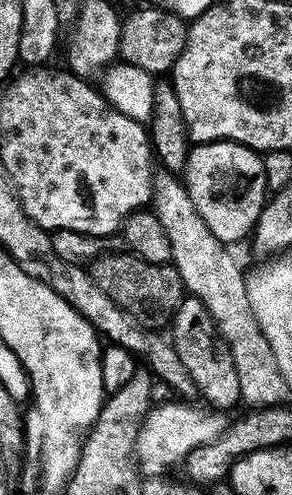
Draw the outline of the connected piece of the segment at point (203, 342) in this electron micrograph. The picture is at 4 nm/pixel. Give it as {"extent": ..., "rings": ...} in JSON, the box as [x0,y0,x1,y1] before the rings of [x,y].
{"extent":[172,297,243,412],"rings":[[[187,297],[178,309],[172,329],[172,341],[176,352],[180,352],[180,360],[188,367],[192,380],[196,380],[196,388],[203,399],[207,398],[209,405],[223,412],[230,412],[234,405],[243,401],[239,373],[236,370],[236,362],[230,351],[228,343],[222,338],[217,328],[217,322],[213,319],[205,304],[198,298]]]}

